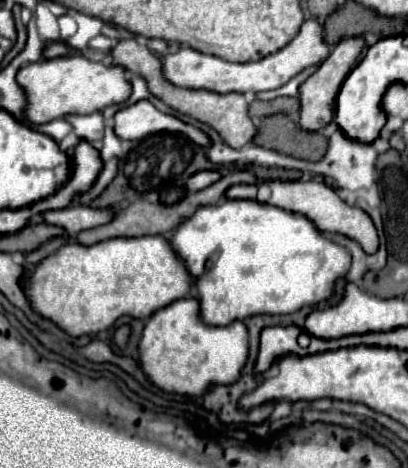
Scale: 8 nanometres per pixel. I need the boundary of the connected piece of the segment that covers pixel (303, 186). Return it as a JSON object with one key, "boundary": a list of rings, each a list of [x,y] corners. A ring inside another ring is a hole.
{"boundary":[[[296,180],[296,182],[272,182],[270,184],[272,188],[272,206],[278,206],[278,208],[284,208],[284,210],[290,210],[290,212],[298,212],[306,218],[310,218],[318,230],[322,232],[338,232],[338,234],[344,234],[352,240],[356,240],[366,254],[376,254],[378,250],[378,234],[376,234],[376,228],[374,228],[374,222],[370,224],[370,216],[356,208],[356,206],[348,206],[330,186],[322,184],[322,182],[302,182],[302,180]],[[370,226],[372,226],[372,236],[370,236]]]}

